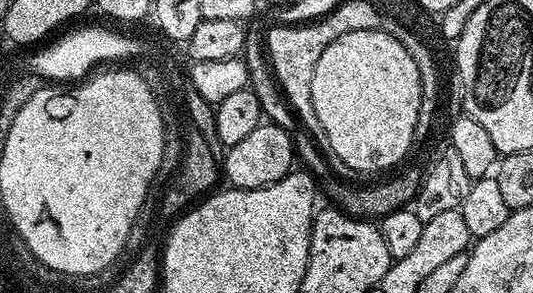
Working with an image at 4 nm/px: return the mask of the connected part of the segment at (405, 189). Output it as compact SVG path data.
M313 139L298 140L295 145L295 153L298 158L305 160L304 168L312 173L319 182L320 188L330 197L332 204L341 212L349 214L351 217L362 219L380 219L391 215L391 211L406 208L416 198L417 188L421 186L423 176L422 170L409 169L406 173L401 173L398 177L393 177L390 181L381 181L378 185L352 185L349 181L340 181L333 174L331 166L325 162L326 154L317 150L318 142Z

